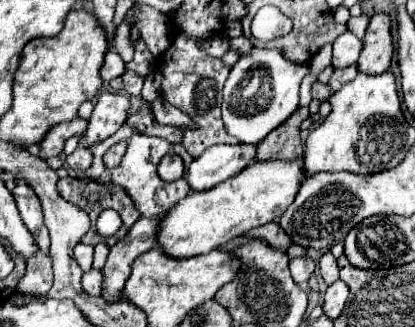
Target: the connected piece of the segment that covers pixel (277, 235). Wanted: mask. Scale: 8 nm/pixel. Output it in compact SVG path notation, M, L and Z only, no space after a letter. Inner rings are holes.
M275 221L267 223L267 225L263 225L263 227L252 229L243 235L252 238L265 239L265 241L271 243L273 247L279 247L281 251L285 251L287 245L291 243L291 239L285 235L285 231L283 231L283 229L279 227L279 223L275 223Z

